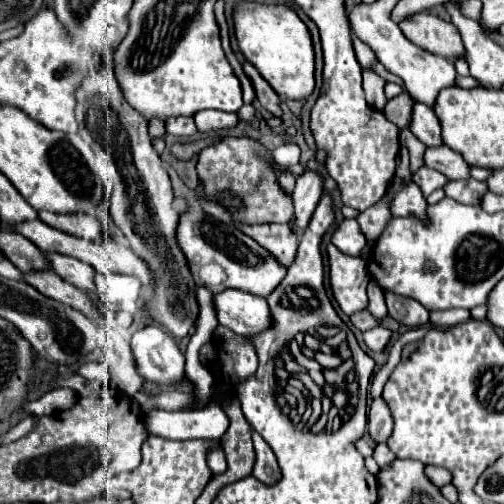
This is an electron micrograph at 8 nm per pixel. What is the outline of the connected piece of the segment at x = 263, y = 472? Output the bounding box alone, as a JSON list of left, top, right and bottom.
[253,432,279,486]

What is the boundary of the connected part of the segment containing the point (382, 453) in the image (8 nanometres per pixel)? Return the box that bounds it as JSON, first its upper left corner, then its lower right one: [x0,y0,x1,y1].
[373,444,397,468]

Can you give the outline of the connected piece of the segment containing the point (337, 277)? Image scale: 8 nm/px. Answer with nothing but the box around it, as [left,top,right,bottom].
[327,244,369,316]

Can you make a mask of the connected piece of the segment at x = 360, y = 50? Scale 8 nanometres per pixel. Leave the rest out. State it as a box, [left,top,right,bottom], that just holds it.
[353,38,403,86]

